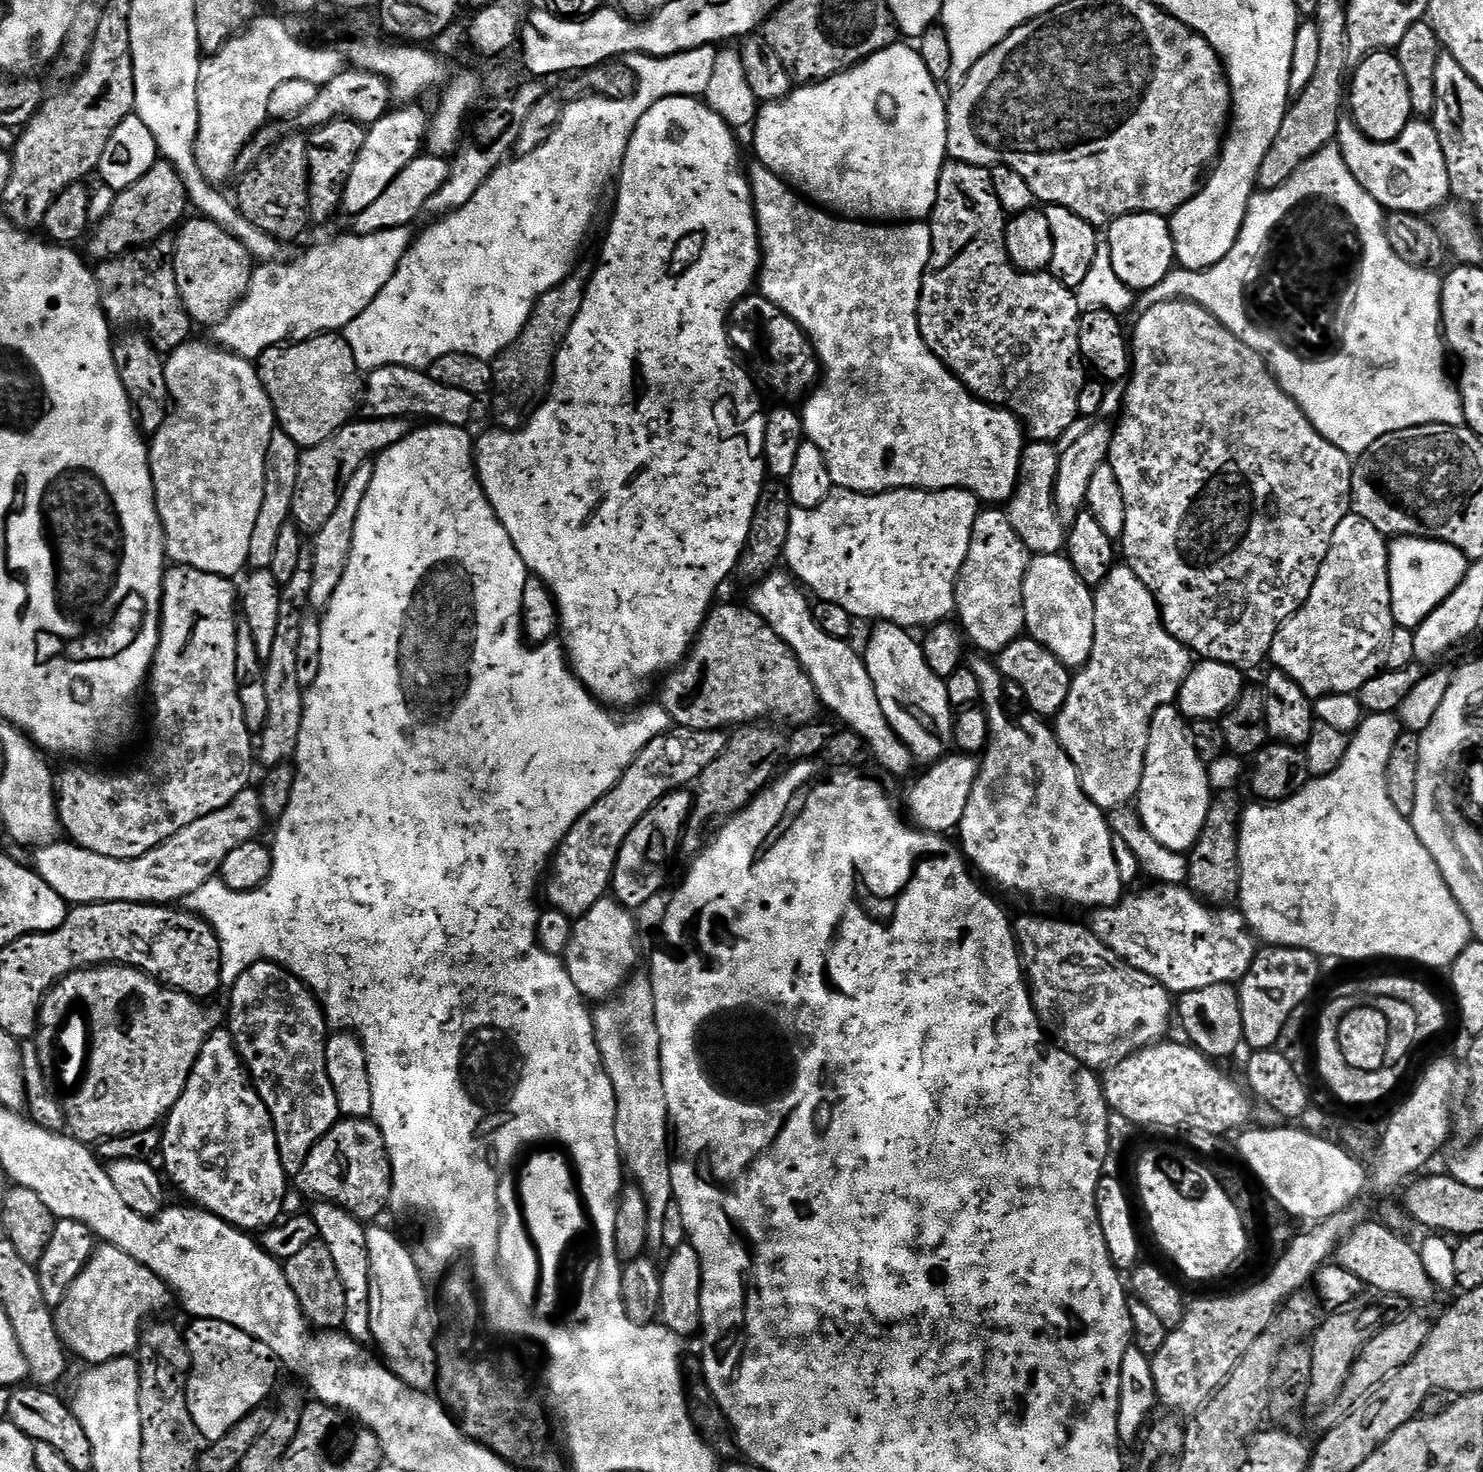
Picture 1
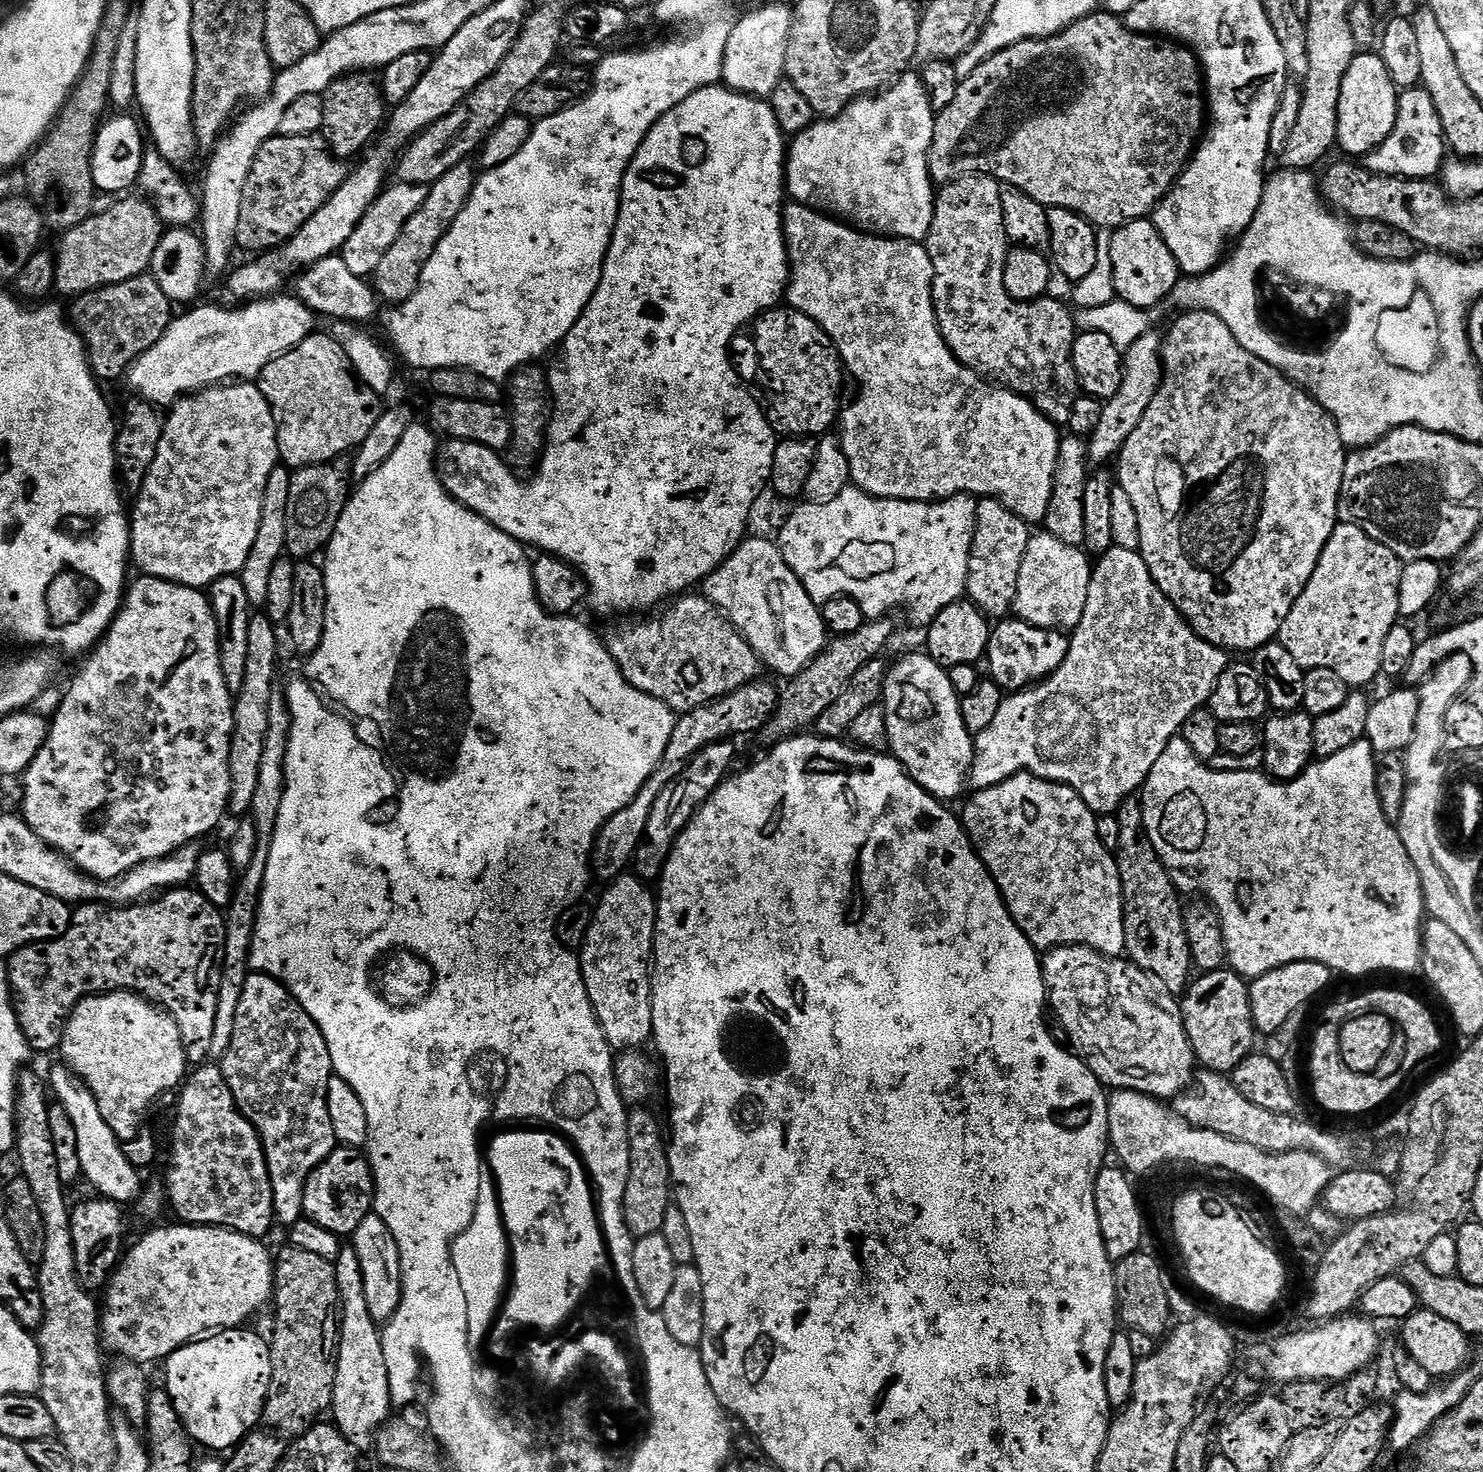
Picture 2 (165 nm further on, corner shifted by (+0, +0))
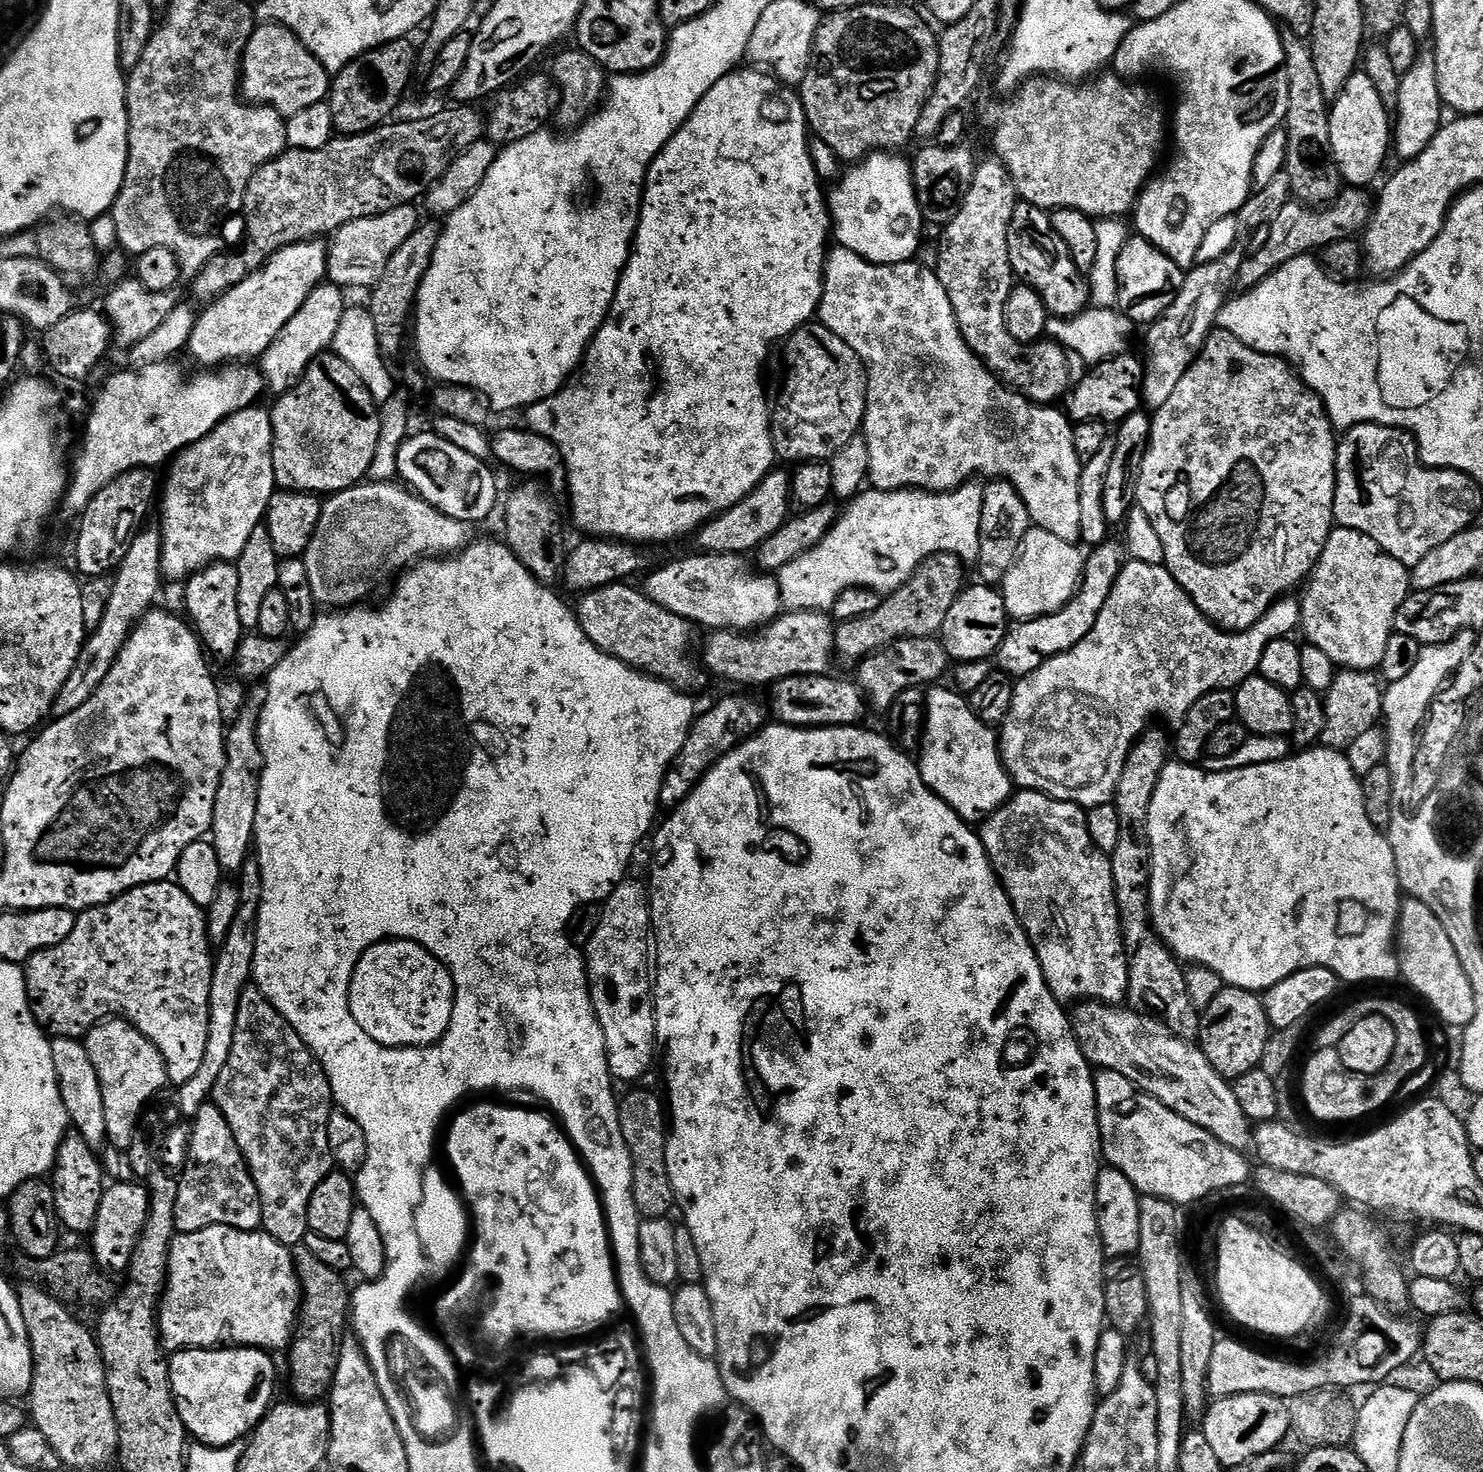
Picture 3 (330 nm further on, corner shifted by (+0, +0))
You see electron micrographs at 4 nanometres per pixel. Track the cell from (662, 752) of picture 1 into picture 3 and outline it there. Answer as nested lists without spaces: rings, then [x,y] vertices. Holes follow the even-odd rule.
[[[832,675],[791,676],[771,685],[771,715],[779,723],[788,724],[791,728],[850,728],[859,725],[863,721],[860,719],[870,712],[864,691],[855,679],[839,680]]]

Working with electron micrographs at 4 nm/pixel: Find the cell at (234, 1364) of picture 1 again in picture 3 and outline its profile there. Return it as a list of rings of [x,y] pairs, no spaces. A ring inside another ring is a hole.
[[[185,1348],[171,1353],[168,1369],[184,1429],[201,1445],[224,1448],[241,1443],[274,1403],[278,1371],[273,1357],[263,1348]]]

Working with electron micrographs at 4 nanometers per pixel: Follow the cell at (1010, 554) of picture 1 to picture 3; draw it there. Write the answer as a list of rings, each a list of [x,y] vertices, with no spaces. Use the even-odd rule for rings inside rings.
[[[992,480],[984,484],[982,526],[976,559],[978,569],[980,568],[979,579],[983,583],[996,586],[1004,581],[1010,566],[1014,566],[1020,555],[1020,547],[1026,534],[1033,526],[1030,510],[1026,510],[1026,502],[1022,502],[1022,494],[1018,494],[1018,490],[1014,490],[1008,480]]]

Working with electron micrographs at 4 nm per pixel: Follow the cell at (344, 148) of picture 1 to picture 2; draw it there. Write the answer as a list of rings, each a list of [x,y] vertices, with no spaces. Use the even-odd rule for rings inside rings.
[[[368,74],[346,75],[335,80],[322,94],[322,135],[328,143],[328,151],[333,152],[338,160],[348,162],[351,156],[359,157],[377,139],[386,123],[384,93],[381,85],[377,81],[375,84],[370,77]]]

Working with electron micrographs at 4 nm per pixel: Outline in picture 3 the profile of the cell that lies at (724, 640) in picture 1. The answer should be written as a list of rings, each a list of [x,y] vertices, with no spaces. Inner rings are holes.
[[[628,582],[611,584],[583,593],[577,599],[580,601],[574,604],[574,611],[586,638],[638,672],[655,676],[657,680],[667,680],[681,690],[691,689],[701,672],[698,664],[696,669],[695,662],[688,657],[694,625],[678,614],[670,614],[670,610],[658,606],[658,602],[632,586]]]

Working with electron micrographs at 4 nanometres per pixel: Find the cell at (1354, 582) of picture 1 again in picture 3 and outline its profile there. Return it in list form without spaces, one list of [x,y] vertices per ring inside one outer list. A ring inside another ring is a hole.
[[[1333,527],[1320,560],[1316,563],[1316,569],[1303,589],[1305,592],[1300,600],[1299,631],[1304,632],[1303,639],[1307,643],[1318,646],[1318,650],[1323,650],[1341,669],[1353,668],[1359,672],[1379,669],[1386,642],[1390,642],[1394,631],[1394,614],[1398,614],[1398,606],[1406,602],[1411,588],[1410,569],[1386,554],[1382,546],[1374,542],[1374,538],[1358,530]]]

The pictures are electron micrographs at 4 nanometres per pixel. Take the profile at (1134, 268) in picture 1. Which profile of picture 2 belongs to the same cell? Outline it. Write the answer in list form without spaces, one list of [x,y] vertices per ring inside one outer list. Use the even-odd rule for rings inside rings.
[[[1148,218],[1124,224],[1112,232],[1110,262],[1117,297],[1135,308],[1147,310],[1163,305],[1182,279],[1174,254],[1170,254],[1160,231]]]

